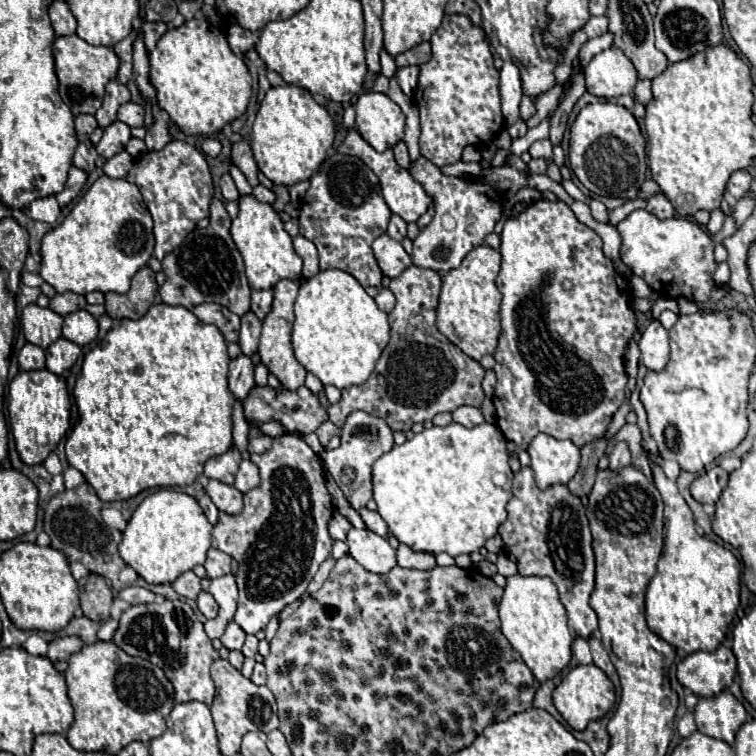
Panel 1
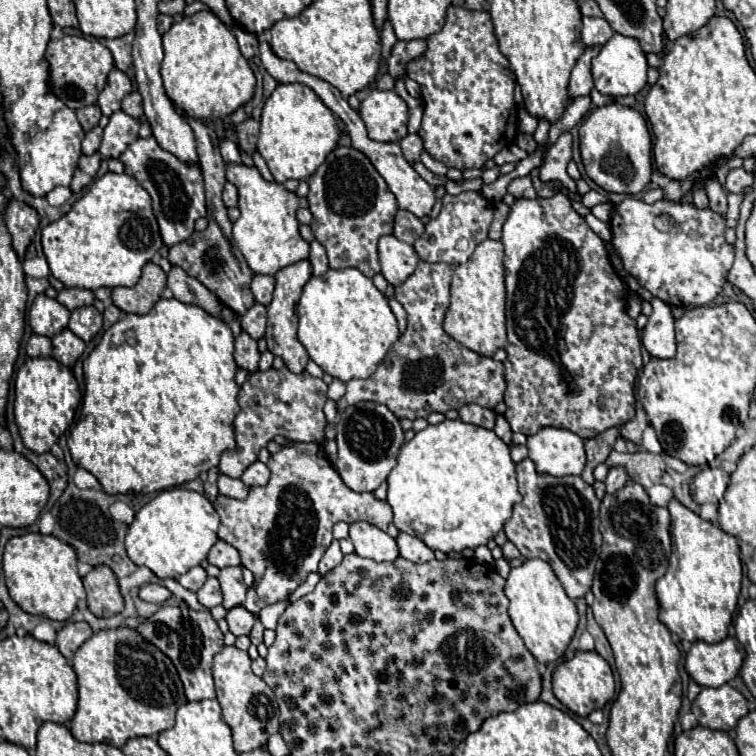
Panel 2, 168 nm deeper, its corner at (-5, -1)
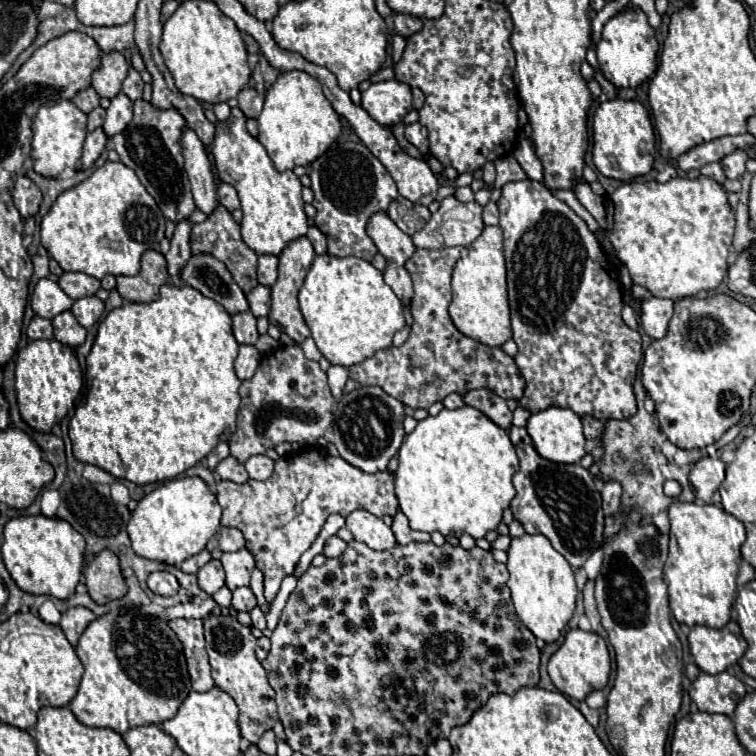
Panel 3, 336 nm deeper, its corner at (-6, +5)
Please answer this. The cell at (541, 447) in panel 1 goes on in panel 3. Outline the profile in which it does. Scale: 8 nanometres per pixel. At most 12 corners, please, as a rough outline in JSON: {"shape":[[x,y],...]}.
{"shape":[[569,408],[535,412],[525,428],[551,462],[585,456],[581,418]]}

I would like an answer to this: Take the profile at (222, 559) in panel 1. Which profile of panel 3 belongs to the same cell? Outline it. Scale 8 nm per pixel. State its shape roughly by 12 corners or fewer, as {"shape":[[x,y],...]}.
{"shape":[[237,528],[219,530],[219,550],[235,552],[245,548]]}

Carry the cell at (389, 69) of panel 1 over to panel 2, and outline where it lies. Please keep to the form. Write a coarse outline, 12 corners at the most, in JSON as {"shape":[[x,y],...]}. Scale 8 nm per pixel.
{"shape":[[384,22],[382,38],[382,56],[388,58],[392,46],[398,42],[394,30]]}

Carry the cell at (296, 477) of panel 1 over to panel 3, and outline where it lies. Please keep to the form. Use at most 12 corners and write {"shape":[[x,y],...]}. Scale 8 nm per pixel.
{"shape":[[309,448],[269,480],[217,482],[265,600],[329,514],[393,516],[389,470]]}

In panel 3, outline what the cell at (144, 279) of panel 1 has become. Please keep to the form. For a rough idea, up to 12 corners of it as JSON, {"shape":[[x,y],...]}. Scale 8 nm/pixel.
{"shape":[[145,250],[137,276],[117,276],[129,302],[153,302],[167,282],[167,262]]}

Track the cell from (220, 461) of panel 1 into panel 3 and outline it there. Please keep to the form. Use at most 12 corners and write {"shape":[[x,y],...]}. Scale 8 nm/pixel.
{"shape":[[301,346],[239,388],[231,456],[315,444],[331,426],[325,372]]}

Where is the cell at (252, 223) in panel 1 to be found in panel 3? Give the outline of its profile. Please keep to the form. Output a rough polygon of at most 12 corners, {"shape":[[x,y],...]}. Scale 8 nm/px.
{"shape":[[231,110],[205,146],[235,186],[241,236],[275,254],[307,234],[301,182]]}

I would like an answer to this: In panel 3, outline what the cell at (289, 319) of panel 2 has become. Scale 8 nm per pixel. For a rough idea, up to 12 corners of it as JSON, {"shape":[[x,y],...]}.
{"shape":[[305,236],[279,254],[269,322],[297,344],[311,334],[299,310],[315,250]]}

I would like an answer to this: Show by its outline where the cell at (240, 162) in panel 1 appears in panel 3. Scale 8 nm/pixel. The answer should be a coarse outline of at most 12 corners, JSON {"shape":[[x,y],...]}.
{"shape":[[253,84],[239,92],[239,108],[247,118],[257,118],[263,94]]}

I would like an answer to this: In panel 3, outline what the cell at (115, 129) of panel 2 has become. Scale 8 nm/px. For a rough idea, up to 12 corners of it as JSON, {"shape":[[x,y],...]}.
{"shape":[[123,92],[111,98],[103,122],[107,136],[125,130],[133,102]]}

